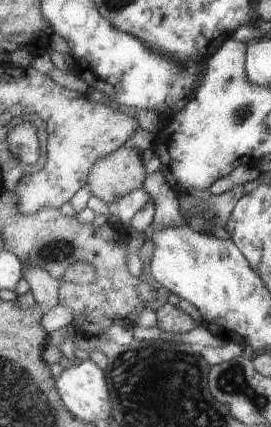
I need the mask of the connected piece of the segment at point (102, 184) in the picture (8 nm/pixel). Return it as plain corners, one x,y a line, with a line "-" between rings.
122,145
93,162
85,184
92,196
108,204
117,196
142,188
143,178
148,177
141,162
141,152

